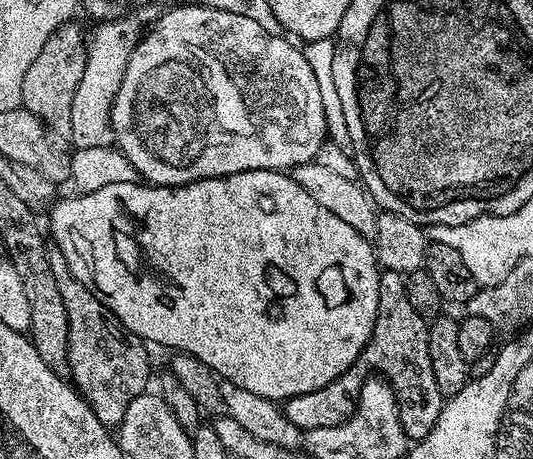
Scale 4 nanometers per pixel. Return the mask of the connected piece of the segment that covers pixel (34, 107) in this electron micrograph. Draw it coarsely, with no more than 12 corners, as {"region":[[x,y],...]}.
{"region":[[61,24],[28,66],[22,107],[69,133],[84,32]]}

